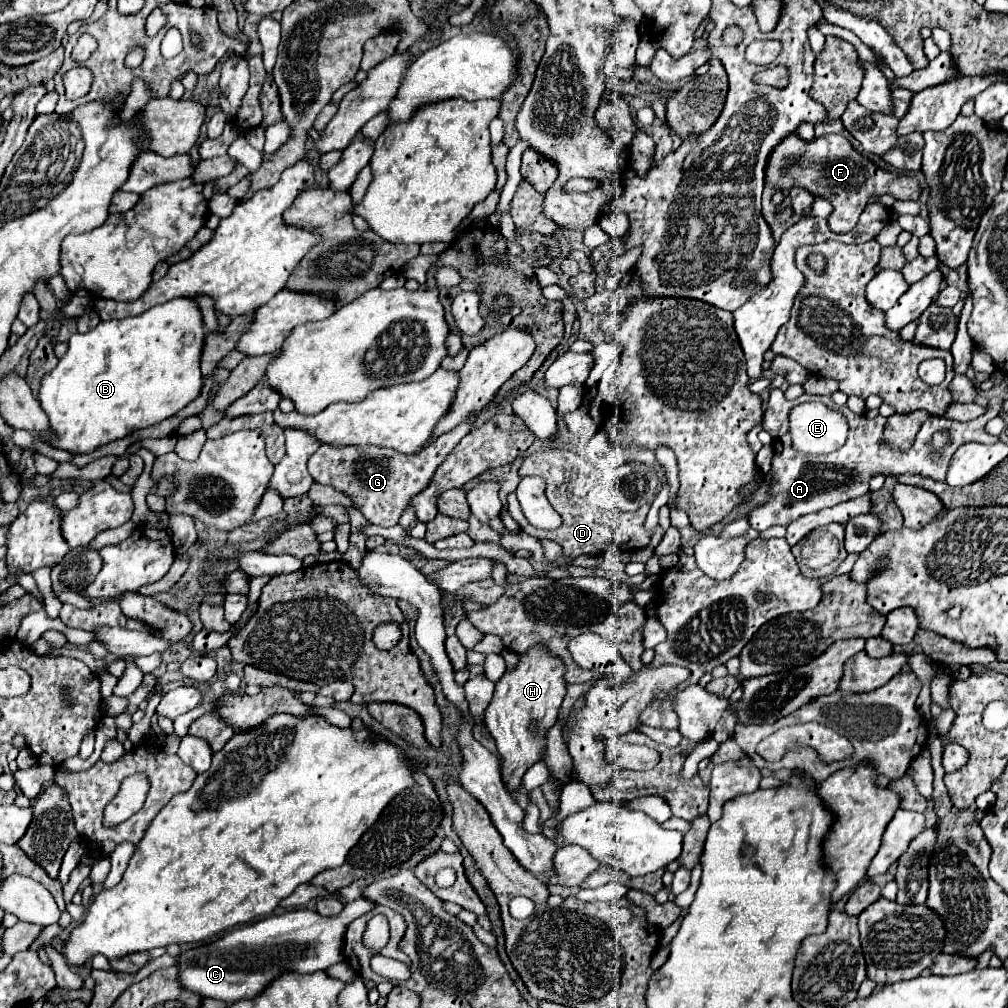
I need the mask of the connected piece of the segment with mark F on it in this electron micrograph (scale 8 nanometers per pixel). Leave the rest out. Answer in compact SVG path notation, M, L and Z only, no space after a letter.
M798 134L786 136L786 140L782 140L782 144L778 144L778 148L774 148L774 152L768 156L766 184L772 190L790 190L796 186L808 190L812 196L826 198L834 206L828 224L836 234L850 232L856 226L858 216L866 208L870 196L890 194L896 200L920 198L920 184L916 178L892 174L874 166L868 158L858 154L852 144L840 134L818 136L810 142L802 140Z

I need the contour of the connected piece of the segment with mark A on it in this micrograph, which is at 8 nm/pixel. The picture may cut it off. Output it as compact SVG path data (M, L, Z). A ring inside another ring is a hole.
M778 388L770 390L762 424L764 424L764 430L768 430L774 438L774 442L772 442L774 452L776 452L774 462L772 462L774 482L772 482L772 498L764 506L752 510L752 514L750 514L750 526L756 528L758 532L762 532L770 526L788 526L792 520L796 520L804 514L818 512L822 508L830 508L830 506L836 506L840 502L858 498L858 496L868 492L868 480L876 474L898 476L898 474L910 472L910 474L930 476L934 480L944 480L946 470L948 470L948 462L950 462L952 454L962 444L972 442L972 440L980 440L986 444L998 442L998 436L990 436L984 430L984 424L1002 412L1002 410L994 410L994 408L988 408L982 416L978 416L976 420L970 420L970 422L956 422L956 420L946 420L940 416L930 416L920 426L920 432L916 434L912 448L896 450L896 448L886 446L882 440L886 418L882 418L882 416L866 418L864 414L854 414L845 405L839 408L840 412L847 417L849 424L849 433L844 446L838 452L832 452L826 456L802 456L802 452L794 452L794 448L790 444L788 416L790 416L790 410L794 406L811 401L822 402L827 406L836 406L828 396L824 395L804 394L796 400L786 400L782 390L778 390ZM934 432L948 432L950 434L948 446L944 446L942 450L934 450L930 444L930 438Z

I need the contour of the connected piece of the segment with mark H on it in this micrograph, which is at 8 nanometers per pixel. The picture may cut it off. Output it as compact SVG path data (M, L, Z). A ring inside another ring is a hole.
M542 646L530 648L526 654L520 654L520 662L514 670L508 670L500 682L496 682L494 698L486 708L484 724L492 738L496 740L498 754L502 758L502 782L508 792L518 792L526 770L544 760L546 752L546 734L556 724L556 716L566 694L564 682L564 664L560 658L542 652ZM536 726L536 734L530 728Z

